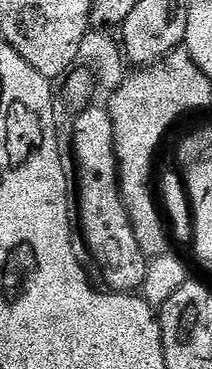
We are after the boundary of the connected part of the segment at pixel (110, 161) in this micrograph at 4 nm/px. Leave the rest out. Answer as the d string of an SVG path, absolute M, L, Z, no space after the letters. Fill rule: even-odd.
M85 106L75 113L76 121L72 124L72 156L76 159L76 176L74 172L74 196L80 199L80 220L78 216L78 232L84 235L84 244L105 280L107 287L114 292L135 293L143 289L149 257L138 246L138 238L134 238L134 230L130 226L130 218L126 214L126 206L122 206L120 193L120 168L116 164L116 147L114 146L114 122L110 118L107 107Z

